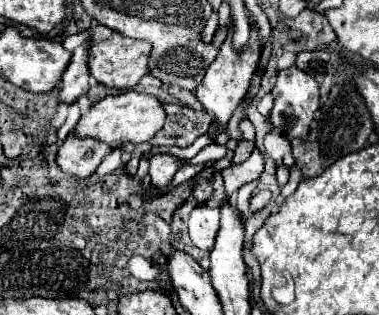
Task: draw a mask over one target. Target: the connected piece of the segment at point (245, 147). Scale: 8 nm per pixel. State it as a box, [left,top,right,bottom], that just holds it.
[232,140,254,164]

